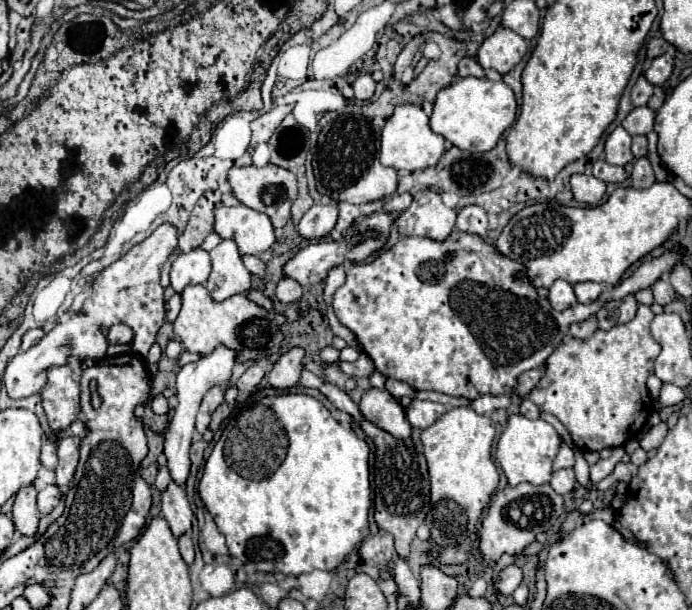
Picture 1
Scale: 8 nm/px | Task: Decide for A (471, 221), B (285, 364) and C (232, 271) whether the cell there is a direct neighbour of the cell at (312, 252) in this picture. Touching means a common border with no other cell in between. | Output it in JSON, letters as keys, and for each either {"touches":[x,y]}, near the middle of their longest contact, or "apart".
{"A":"apart","B":"apart","C":"apart"}

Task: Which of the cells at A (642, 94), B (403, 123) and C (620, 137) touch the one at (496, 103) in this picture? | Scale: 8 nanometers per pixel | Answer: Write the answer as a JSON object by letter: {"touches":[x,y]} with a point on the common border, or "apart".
{"A":"apart","B":{"touches":[436,133]},"C":"apart"}

